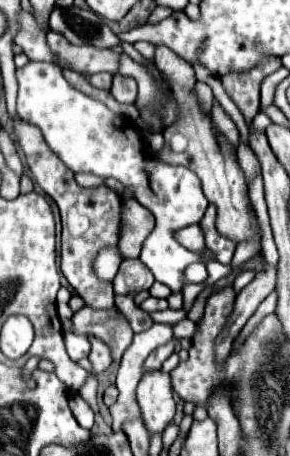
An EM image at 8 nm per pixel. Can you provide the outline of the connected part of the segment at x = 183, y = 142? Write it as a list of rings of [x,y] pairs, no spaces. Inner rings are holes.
[[[156,45],[154,65],[168,79],[168,89],[178,107],[178,119],[162,133],[166,139],[166,145],[158,153],[158,159],[170,161],[172,165],[186,165],[188,169],[194,169],[194,173],[202,181],[206,199],[210,203],[214,203],[218,209],[216,229],[220,235],[228,237],[236,245],[244,243],[244,241],[262,241],[262,229],[260,229],[256,213],[250,207],[248,185],[246,185],[242,167],[238,163],[236,147],[216,127],[212,127],[214,125],[212,115],[202,109],[202,103],[198,101],[198,97],[194,93],[194,87],[198,81],[194,67],[190,63],[182,61],[182,57],[178,57],[166,45]]]

